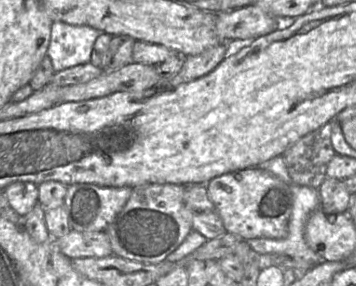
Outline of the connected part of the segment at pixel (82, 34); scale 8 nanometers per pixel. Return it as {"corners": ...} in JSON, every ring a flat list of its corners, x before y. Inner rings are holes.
{"corners":[[52,23,47,56,56,73,90,62,93,45,103,32,89,26]]}

